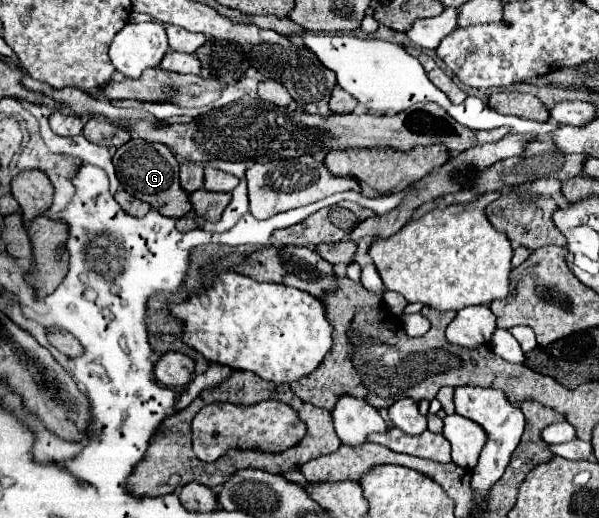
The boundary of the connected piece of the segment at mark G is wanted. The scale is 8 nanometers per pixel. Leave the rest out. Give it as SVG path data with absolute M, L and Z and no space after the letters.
M130 139L128 143L124 143L122 147L116 149L112 163L116 167L116 175L118 181L124 185L124 189L140 199L152 205L152 209L160 211L166 217L184 217L192 205L188 201L188 193L182 191L180 183L178 183L178 169L180 163L176 161L176 157L172 155L172 151L162 145L162 143L148 143L144 139Z

